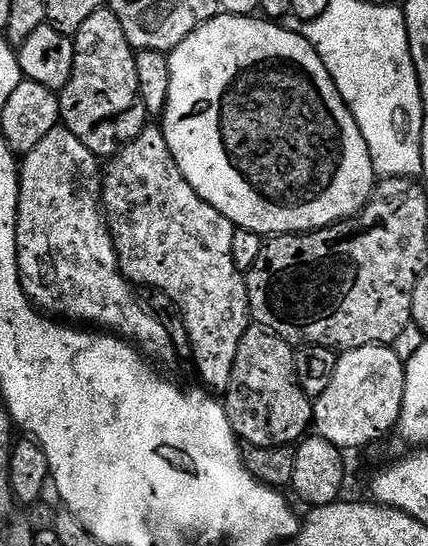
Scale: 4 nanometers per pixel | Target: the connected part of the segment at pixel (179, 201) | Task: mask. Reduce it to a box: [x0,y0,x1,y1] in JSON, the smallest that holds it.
[102,126,250,394]

